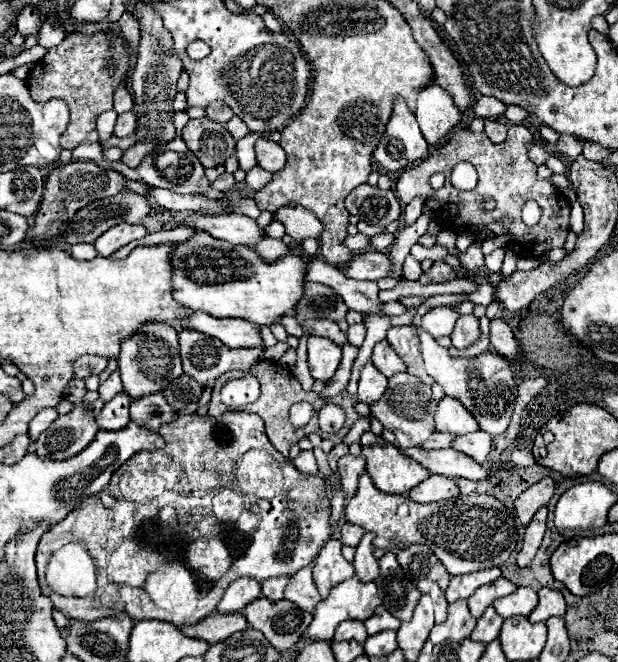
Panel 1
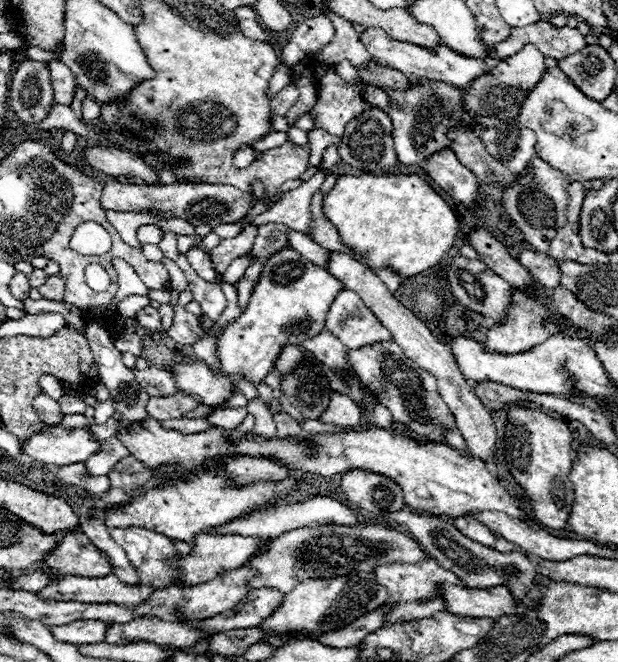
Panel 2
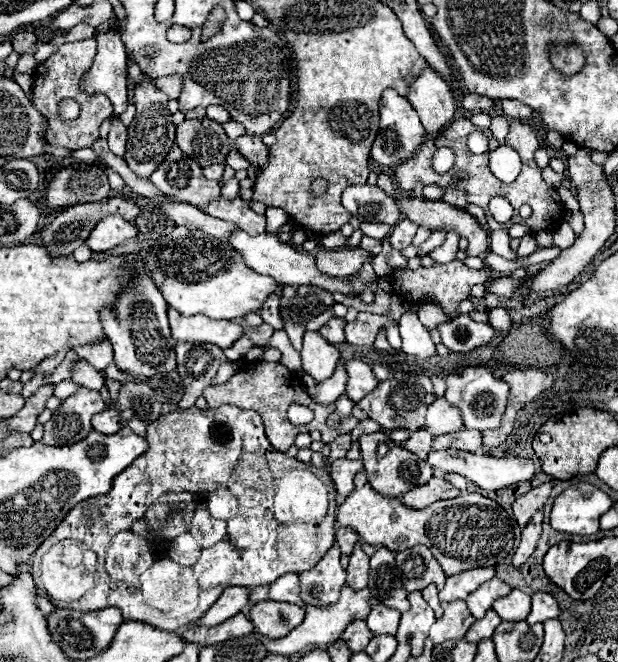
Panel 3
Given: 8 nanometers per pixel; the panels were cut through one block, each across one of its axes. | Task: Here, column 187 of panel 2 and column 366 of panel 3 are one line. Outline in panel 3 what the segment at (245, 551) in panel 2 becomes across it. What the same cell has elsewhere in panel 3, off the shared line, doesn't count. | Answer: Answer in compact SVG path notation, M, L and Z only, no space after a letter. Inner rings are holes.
M362 540L354 546L354 552L350 554L350 564L346 568L346 586L352 586L354 590L366 588L368 580L368 556L362 550Z

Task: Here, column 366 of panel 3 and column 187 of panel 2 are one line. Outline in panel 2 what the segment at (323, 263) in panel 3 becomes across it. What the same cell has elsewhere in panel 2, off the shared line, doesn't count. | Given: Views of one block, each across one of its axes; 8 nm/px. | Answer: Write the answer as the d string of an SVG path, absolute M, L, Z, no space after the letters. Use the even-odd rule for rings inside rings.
M194 246L194 248L190 248L190 250L186 252L186 258L188 258L190 266L194 268L194 272L196 272L202 280L206 280L206 282L218 282L218 272L214 270L214 264L212 264L208 252L204 252L204 250L200 250L198 246Z

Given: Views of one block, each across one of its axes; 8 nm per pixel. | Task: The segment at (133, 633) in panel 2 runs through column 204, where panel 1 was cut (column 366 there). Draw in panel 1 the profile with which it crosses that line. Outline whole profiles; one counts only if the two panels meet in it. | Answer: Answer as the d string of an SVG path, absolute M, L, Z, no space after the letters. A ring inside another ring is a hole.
M340 622L340 626L336 628L336 634L332 638L332 642L346 642L346 640L356 640L356 642L366 642L368 634L364 630L362 622Z

